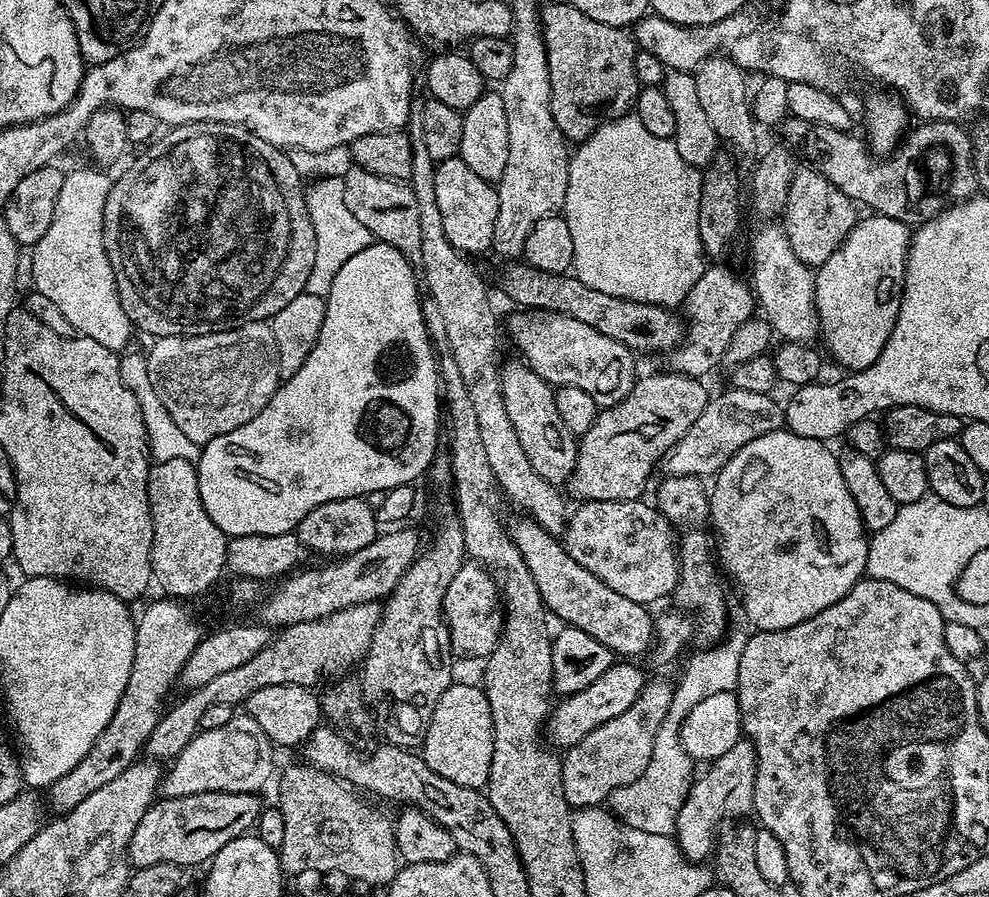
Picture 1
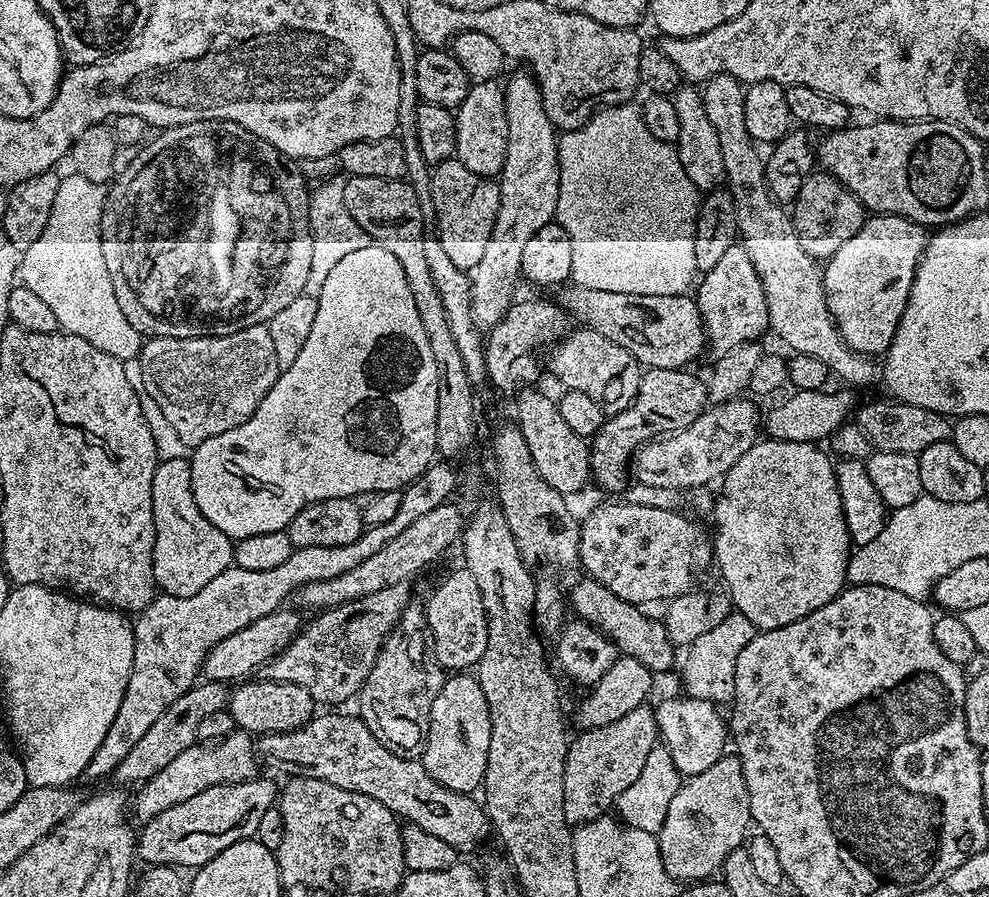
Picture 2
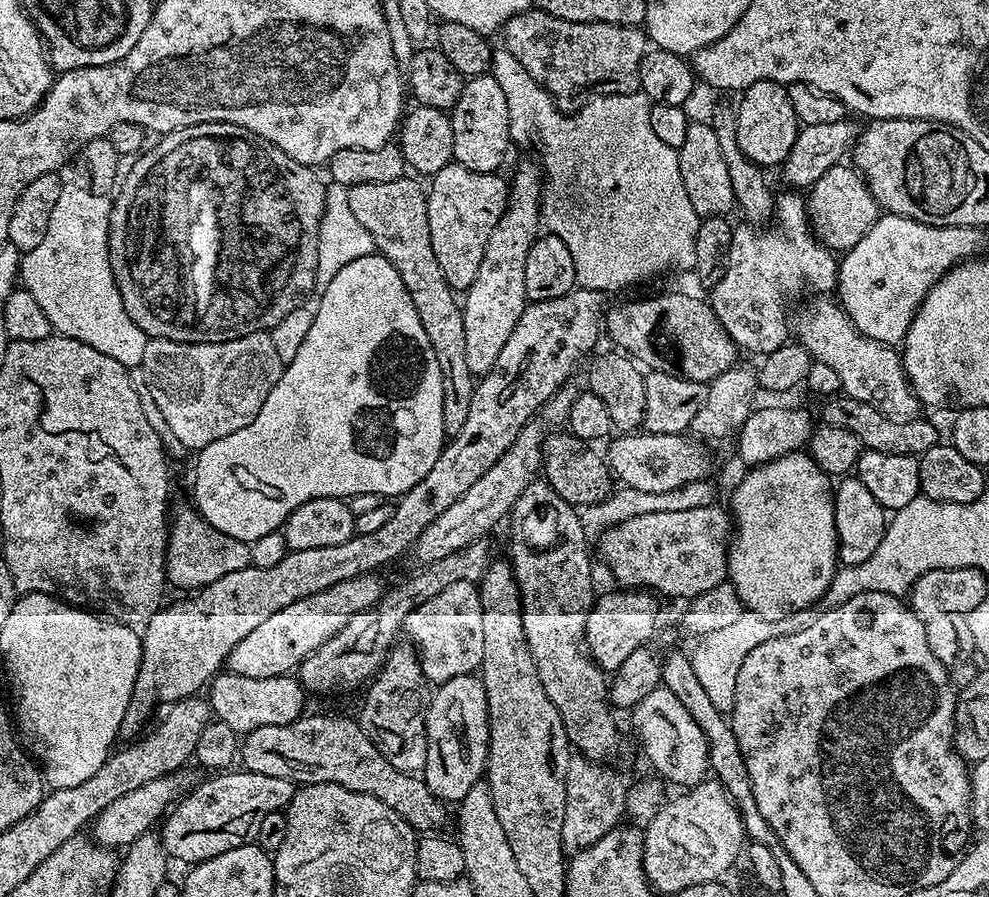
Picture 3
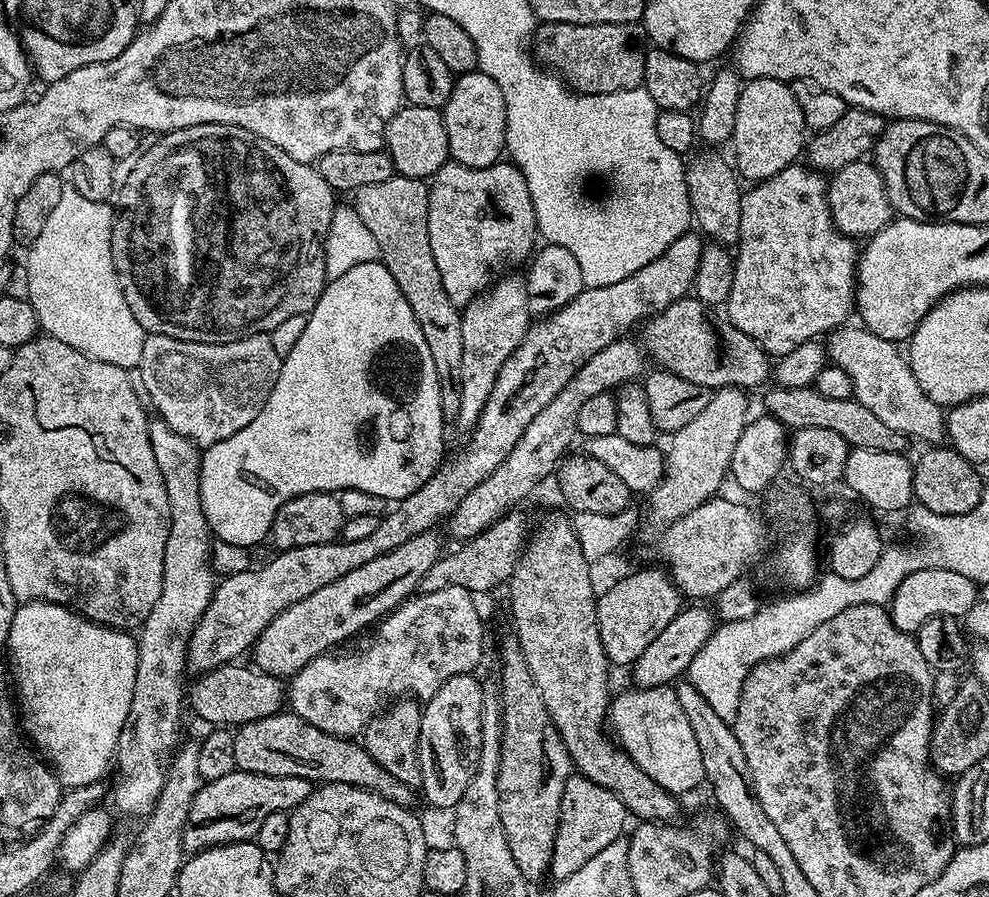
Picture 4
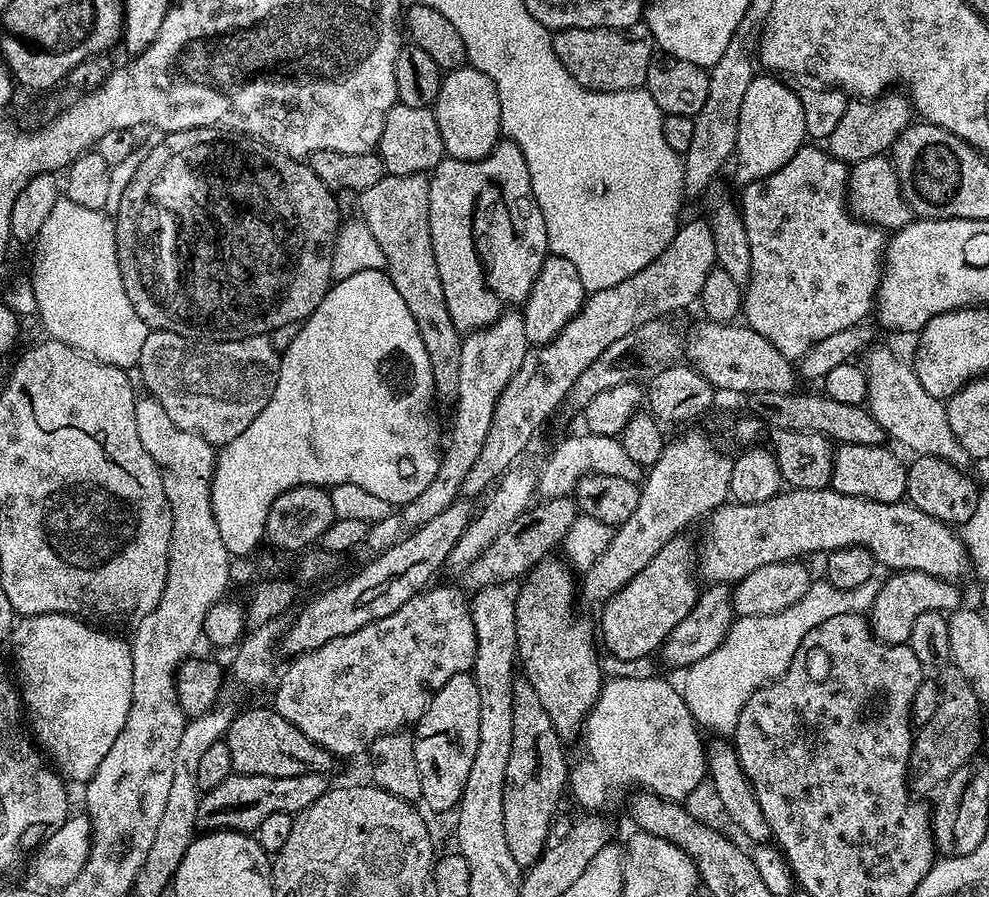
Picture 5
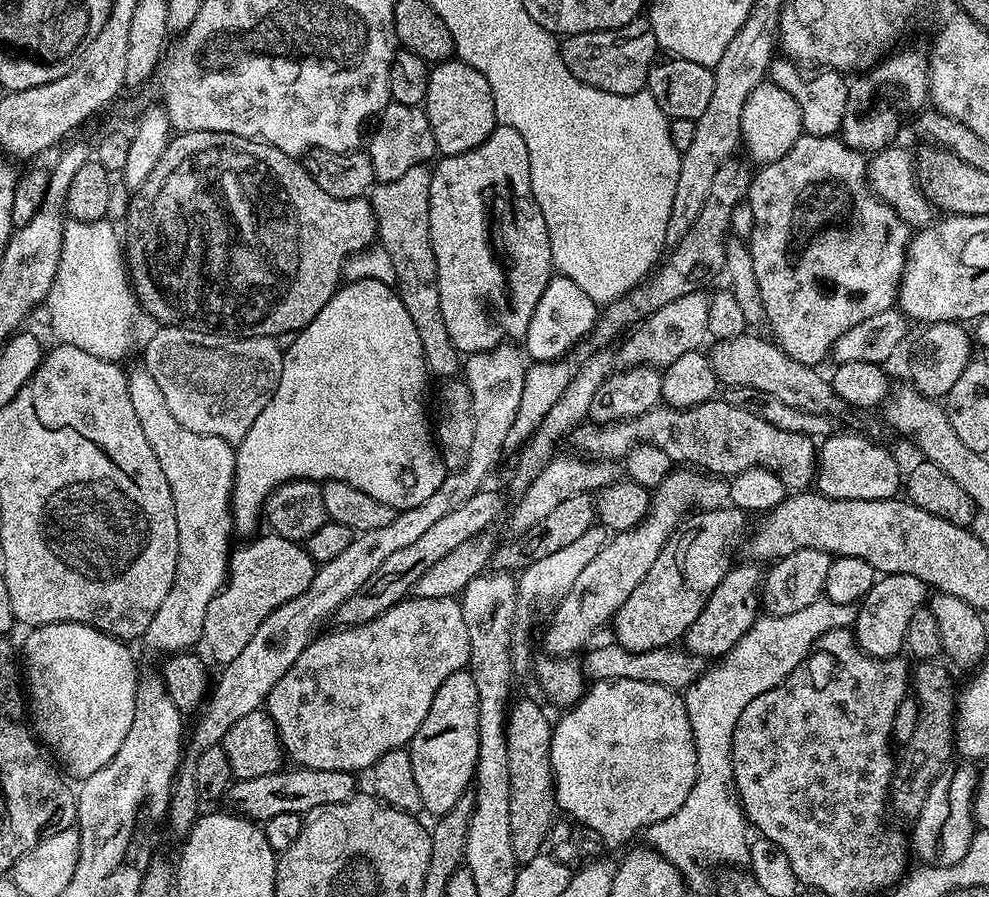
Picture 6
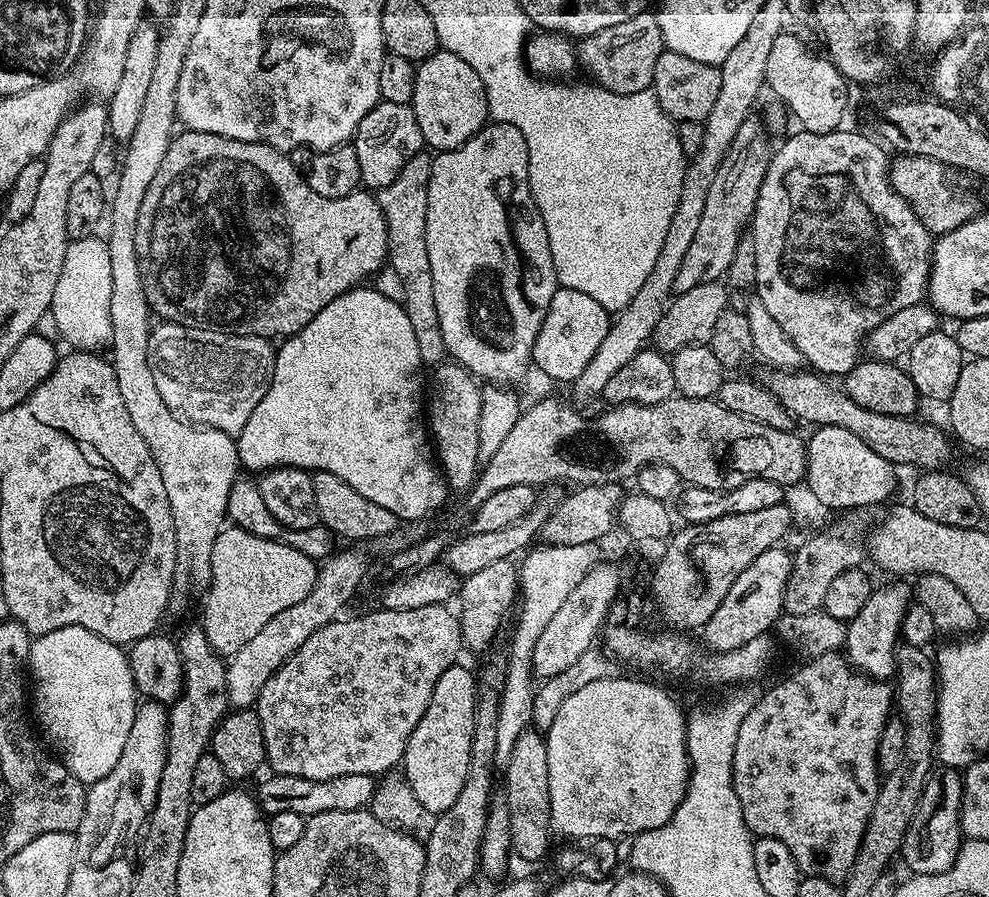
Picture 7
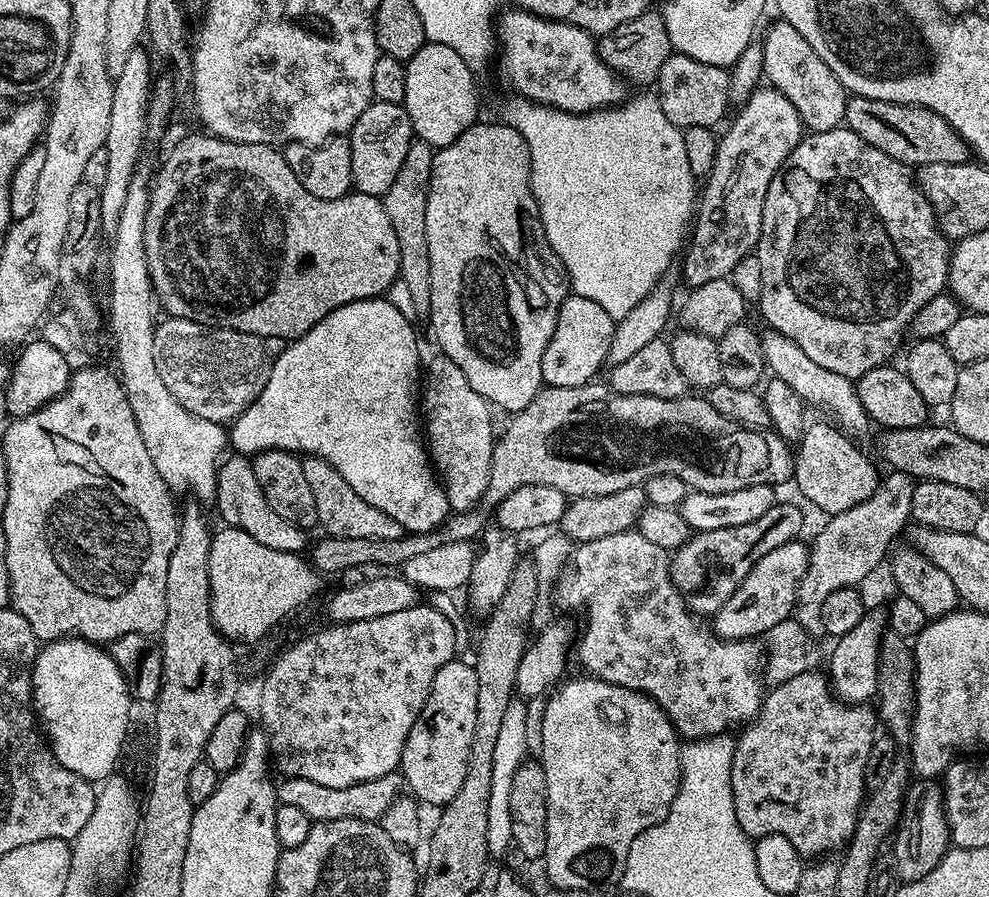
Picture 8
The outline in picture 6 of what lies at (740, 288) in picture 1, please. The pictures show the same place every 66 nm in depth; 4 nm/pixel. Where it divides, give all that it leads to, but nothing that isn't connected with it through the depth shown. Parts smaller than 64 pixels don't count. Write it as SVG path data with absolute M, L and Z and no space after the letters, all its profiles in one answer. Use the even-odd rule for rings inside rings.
M800 135L790 147L789 153L784 154L777 161L763 165L753 175L748 195L746 208L752 211L752 240L750 247L754 258L754 278L758 278L758 290L762 290L762 306L764 307L764 319L767 327L772 327L771 335L775 343L780 345L785 354L803 364L820 366L825 359L829 359L832 348L846 334L852 326L858 326L858 322L866 322L879 312L885 312L897 303L900 294L900 280L904 276L904 265L908 255L910 243L910 226L902 218L898 218L889 204L882 204L880 199L872 193L872 187L868 184L869 157L857 148L846 146L843 139L836 136L806 136Z

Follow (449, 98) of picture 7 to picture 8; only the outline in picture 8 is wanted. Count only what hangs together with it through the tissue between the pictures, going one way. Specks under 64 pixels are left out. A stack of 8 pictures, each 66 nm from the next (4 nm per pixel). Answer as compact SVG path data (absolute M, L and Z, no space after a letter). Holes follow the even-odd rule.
M425 42L404 65L406 98L403 106L410 114L412 130L417 140L425 140L434 150L450 146L467 128L477 123L480 112L480 92L476 89L474 70L450 46Z

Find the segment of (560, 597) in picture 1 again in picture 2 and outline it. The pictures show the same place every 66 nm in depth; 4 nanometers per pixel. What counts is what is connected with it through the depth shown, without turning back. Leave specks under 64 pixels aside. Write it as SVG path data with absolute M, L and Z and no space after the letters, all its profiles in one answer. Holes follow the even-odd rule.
M583 578L570 592L570 608L577 617L588 624L596 625L596 629L609 636L623 655L638 658L654 674L668 672L676 660L677 649L668 636L663 619L651 620L645 609L639 604L631 604L618 598L606 586L591 578Z

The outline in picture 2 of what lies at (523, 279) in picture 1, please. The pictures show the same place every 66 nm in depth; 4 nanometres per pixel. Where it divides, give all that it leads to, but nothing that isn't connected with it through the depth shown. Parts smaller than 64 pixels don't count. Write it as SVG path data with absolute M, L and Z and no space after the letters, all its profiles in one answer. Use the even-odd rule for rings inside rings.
M573 283L561 287L556 294L555 303L577 325L602 334L602 338L610 338L610 342L622 346L622 350L631 354L645 369L687 369L692 366L688 364L706 352L704 319L691 295L614 294L614 290L590 290Z

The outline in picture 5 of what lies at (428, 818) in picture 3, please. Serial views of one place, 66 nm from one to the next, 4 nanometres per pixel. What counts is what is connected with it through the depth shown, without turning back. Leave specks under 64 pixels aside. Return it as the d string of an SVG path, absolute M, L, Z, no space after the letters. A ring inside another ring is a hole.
M272 706L237 711L226 733L226 739L230 746L233 773L241 776L286 778L307 772L328 774L334 763L332 753L306 738L306 734L302 734L298 726L286 722L286 718L282 718L282 714L278 714Z

